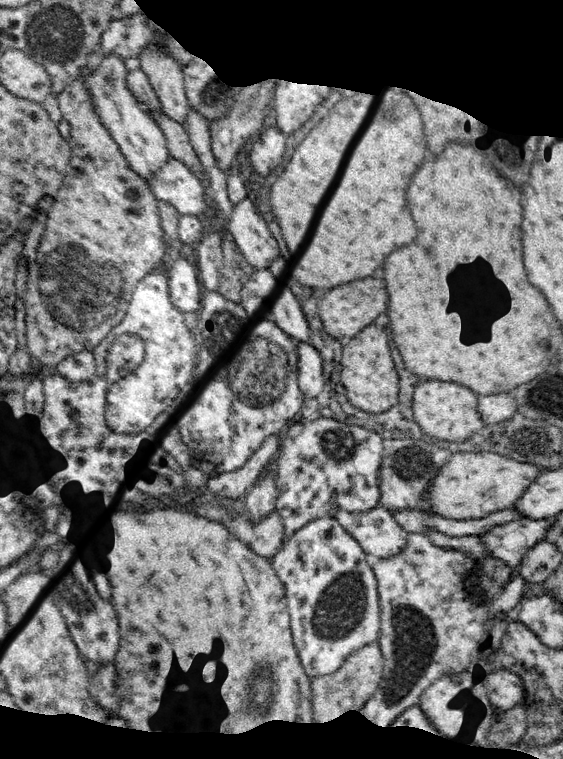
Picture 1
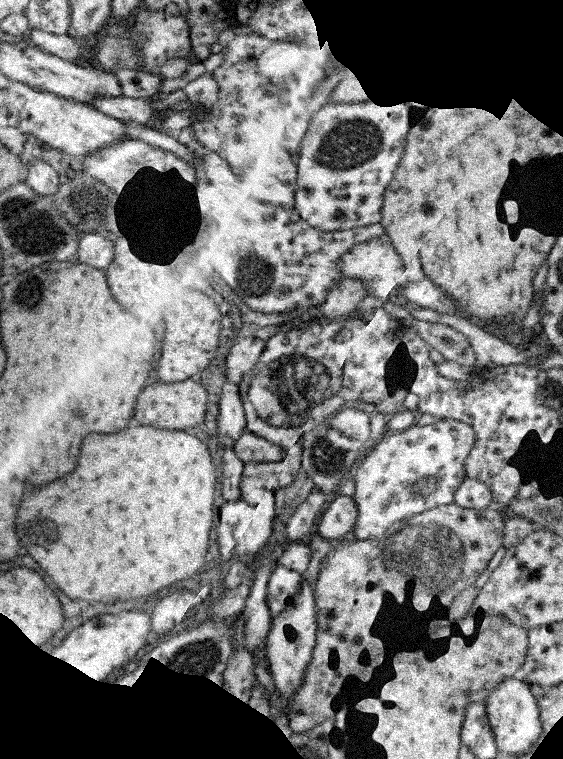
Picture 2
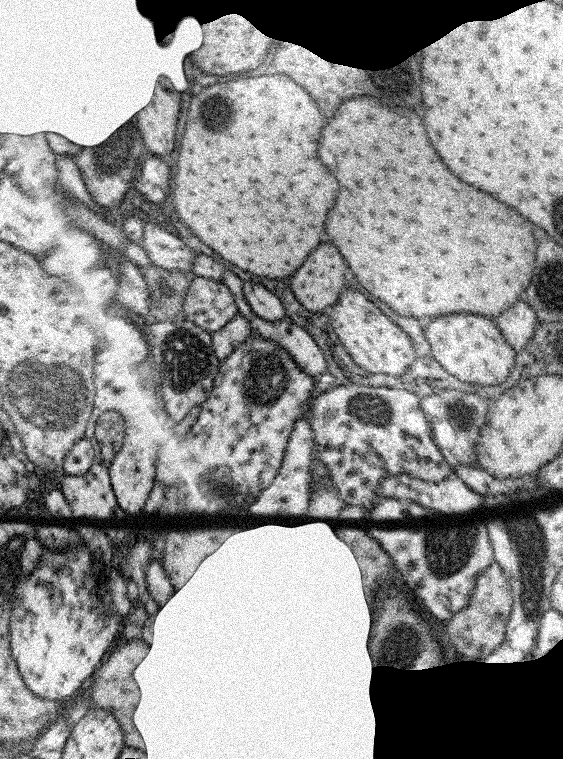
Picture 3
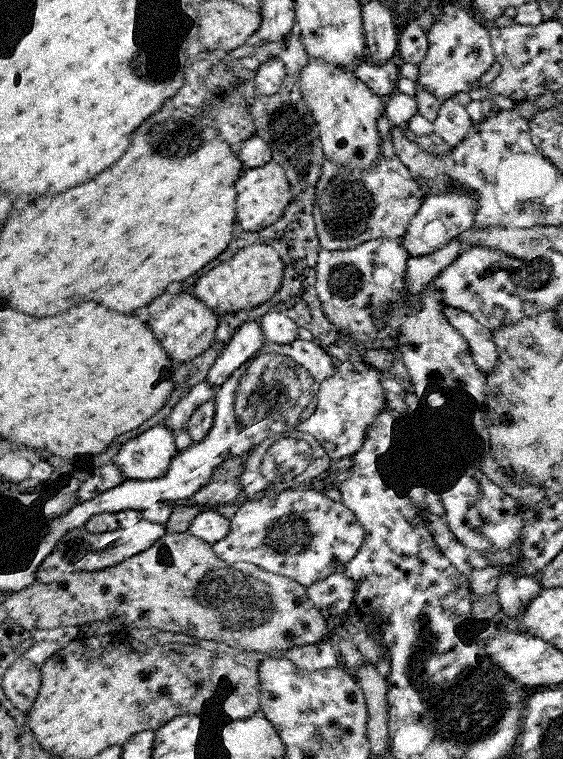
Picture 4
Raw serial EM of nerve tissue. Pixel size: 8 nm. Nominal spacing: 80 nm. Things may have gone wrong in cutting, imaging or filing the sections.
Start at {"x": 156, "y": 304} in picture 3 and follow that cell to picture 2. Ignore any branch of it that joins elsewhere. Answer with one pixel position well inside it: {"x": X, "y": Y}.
{"x": 289, "y": 500}

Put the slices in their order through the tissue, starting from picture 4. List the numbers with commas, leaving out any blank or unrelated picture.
4, 2, 1, 3

